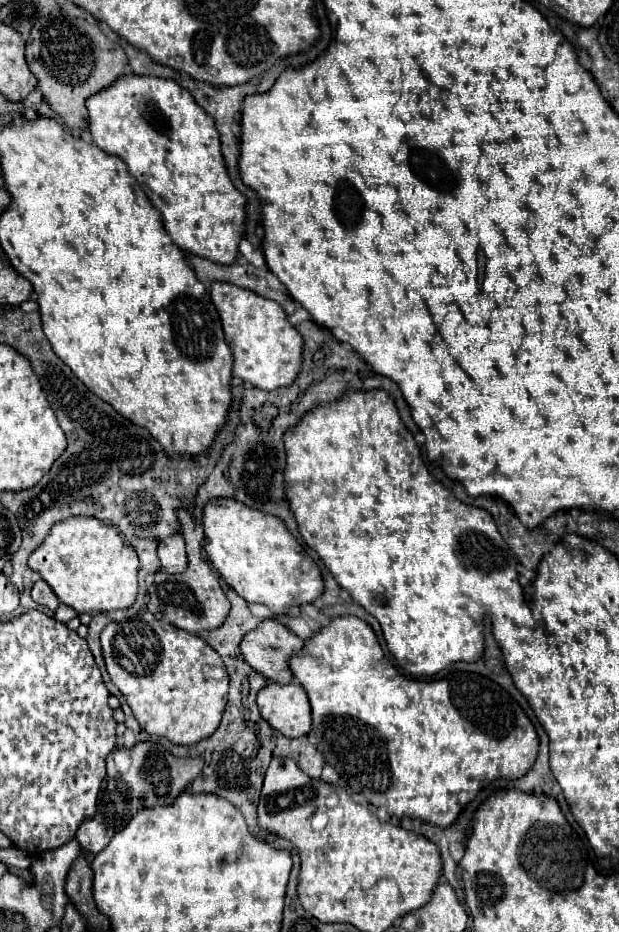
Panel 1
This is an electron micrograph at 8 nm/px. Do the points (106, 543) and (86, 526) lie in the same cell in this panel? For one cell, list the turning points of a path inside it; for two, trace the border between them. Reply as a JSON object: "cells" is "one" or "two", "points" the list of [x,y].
{"cells":"one","points":[[100,537]]}

